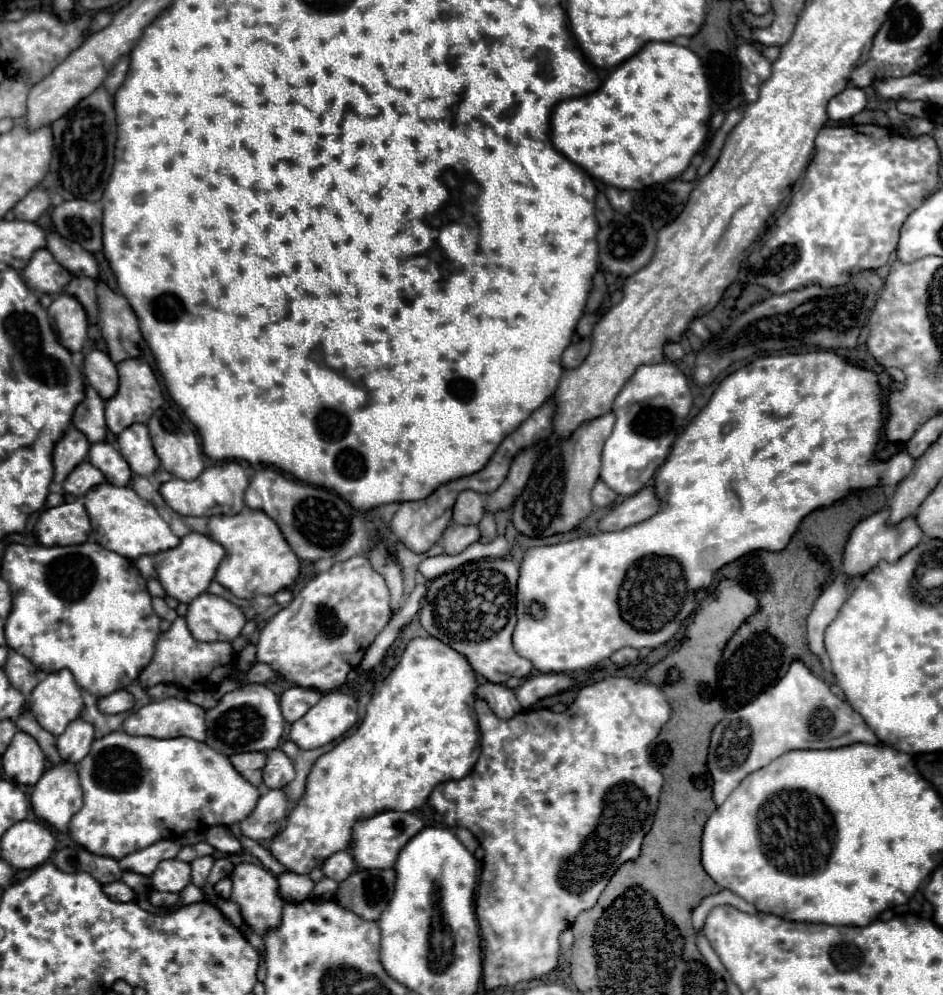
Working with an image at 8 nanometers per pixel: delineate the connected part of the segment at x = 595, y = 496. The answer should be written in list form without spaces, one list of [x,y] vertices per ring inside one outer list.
[[[597,481],[597,485],[593,487],[593,493],[591,493],[591,499],[593,499],[595,507],[611,507],[617,501],[617,493],[613,489],[609,489],[603,481]]]

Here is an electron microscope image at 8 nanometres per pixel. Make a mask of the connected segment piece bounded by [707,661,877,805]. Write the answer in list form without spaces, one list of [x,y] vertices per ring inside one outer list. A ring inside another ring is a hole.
[[[793,661],[787,675],[769,691],[761,693],[753,703],[745,705],[739,711],[729,711],[723,721],[719,721],[711,735],[709,747],[709,771],[713,775],[713,799],[721,805],[729,793],[753,771],[765,767],[779,755],[793,751],[793,749],[833,749],[851,743],[877,743],[875,733],[867,727],[863,717],[837,695],[831,693],[829,685],[815,677],[801,661]]]

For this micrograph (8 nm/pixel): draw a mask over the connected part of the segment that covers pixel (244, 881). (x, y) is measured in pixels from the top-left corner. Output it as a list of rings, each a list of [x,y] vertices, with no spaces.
[[[239,863],[231,873],[231,881],[233,881],[231,901],[235,901],[239,905],[241,915],[245,919],[245,925],[251,927],[261,937],[267,933],[267,929],[275,929],[275,925],[279,925],[279,921],[281,921],[283,905],[285,905],[283,899],[279,897],[279,883],[275,881],[275,875],[269,873],[261,865]]]

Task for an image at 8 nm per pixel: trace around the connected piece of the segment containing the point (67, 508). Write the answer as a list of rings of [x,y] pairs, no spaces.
[[[63,503],[41,511],[35,537],[41,545],[79,545],[89,537],[91,523],[81,503]]]

